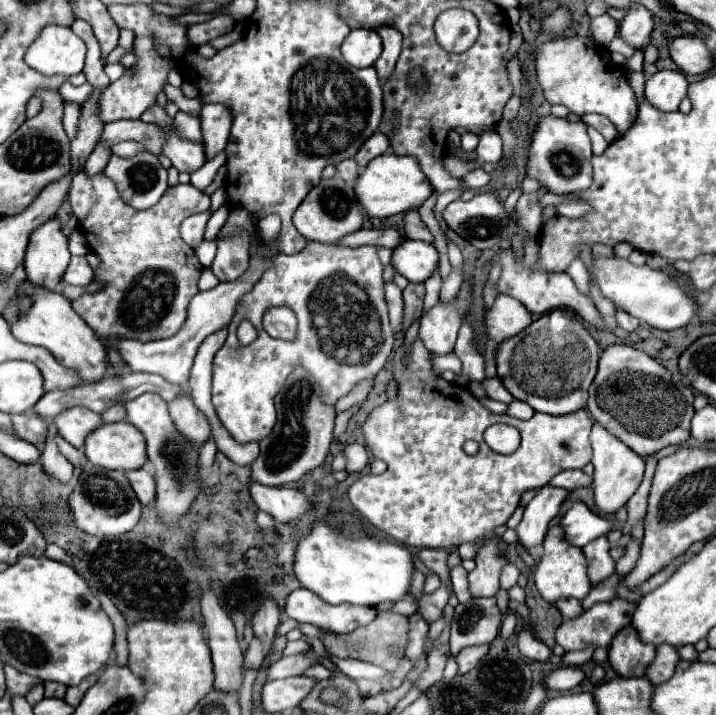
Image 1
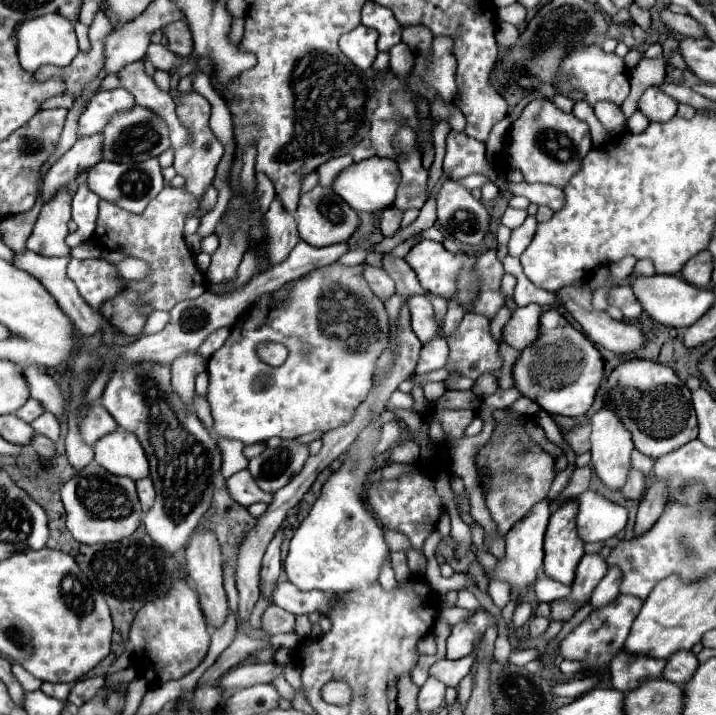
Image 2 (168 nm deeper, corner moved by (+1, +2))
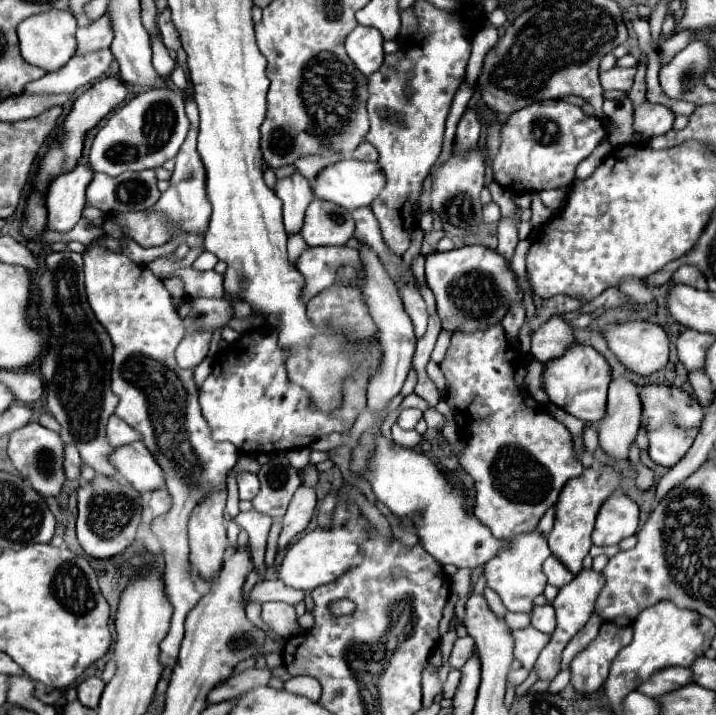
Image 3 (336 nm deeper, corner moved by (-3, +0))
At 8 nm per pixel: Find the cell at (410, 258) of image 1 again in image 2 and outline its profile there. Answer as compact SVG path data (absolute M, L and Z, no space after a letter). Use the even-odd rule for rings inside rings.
M422 240L418 242L410 254L406 256L406 262L412 264L412 270L416 272L420 284L436 296L442 296L446 300L456 298L458 304L466 310L476 300L476 276L472 276L472 264L476 264L476 256L464 254L464 252L448 252L440 242L434 240Z

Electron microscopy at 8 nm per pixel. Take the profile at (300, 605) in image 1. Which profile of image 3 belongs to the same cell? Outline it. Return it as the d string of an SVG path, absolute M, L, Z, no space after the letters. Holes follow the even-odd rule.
M262 580L252 588L252 594L250 594L250 600L262 602L262 604L264 602L286 602L286 604L296 606L304 602L304 598L306 598L304 590L290 588L280 580Z

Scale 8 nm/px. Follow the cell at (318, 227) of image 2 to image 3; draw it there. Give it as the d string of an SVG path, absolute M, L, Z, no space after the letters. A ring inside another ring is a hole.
M314 198L300 234L308 246L344 246L354 234L354 220L342 206Z

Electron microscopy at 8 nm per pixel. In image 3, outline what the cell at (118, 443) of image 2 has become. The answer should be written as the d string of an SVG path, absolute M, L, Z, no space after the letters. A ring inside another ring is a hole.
M140 440L116 448L110 454L110 464L118 470L120 478L132 484L138 492L164 488L164 474Z

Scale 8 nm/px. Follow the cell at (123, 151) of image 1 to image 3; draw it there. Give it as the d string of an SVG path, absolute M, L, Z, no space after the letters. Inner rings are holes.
M178 88L144 90L136 98L128 100L98 130L90 150L90 164L96 172L110 176L118 176L126 170L138 172L146 168L158 168L166 160L176 158L186 138L188 124L190 122L184 114L184 94Z

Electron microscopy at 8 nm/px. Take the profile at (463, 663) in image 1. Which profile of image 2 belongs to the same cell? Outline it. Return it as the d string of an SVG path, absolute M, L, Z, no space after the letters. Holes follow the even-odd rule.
M472 656L460 658L460 660L438 660L430 666L430 676L436 676L436 680L444 682L446 686L458 686L458 682L470 672L472 668Z

